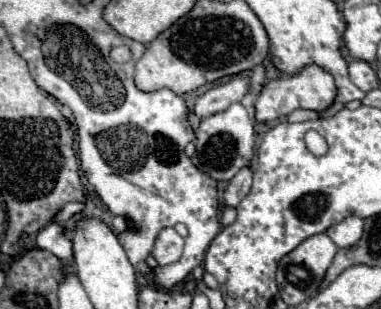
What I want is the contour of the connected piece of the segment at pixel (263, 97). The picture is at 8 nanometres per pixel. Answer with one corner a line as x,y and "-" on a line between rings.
309,64
309,66
303,66
297,74
283,74
279,78
263,84
263,88
255,100
255,118
257,118
257,122
273,122
273,120
285,118
287,114
291,114
297,108
323,112
325,108
329,108
333,104
335,94
337,94
337,86
335,86
333,76
317,64

